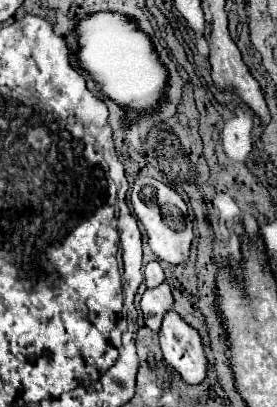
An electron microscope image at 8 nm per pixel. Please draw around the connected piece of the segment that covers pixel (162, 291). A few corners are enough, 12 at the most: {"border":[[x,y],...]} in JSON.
{"border":[[164,282],[146,290],[140,308],[144,324],[158,332],[172,292]]}

